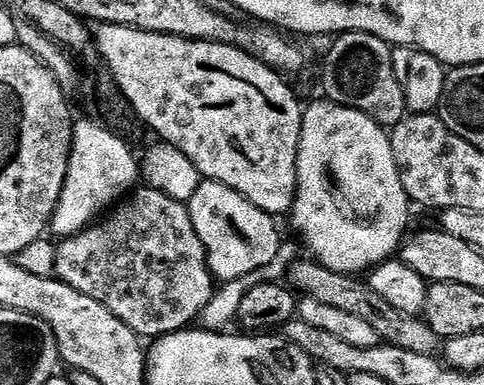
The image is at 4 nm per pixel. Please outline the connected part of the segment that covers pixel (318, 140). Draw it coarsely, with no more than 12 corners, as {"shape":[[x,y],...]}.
{"shape":[[304,108],[290,219],[356,276],[397,255],[410,201],[392,137]]}

